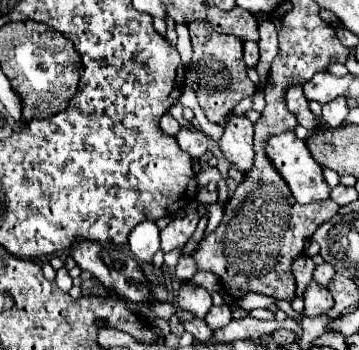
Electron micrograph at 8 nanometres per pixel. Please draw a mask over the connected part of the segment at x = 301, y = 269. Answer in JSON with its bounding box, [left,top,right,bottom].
[293,255,313,299]

